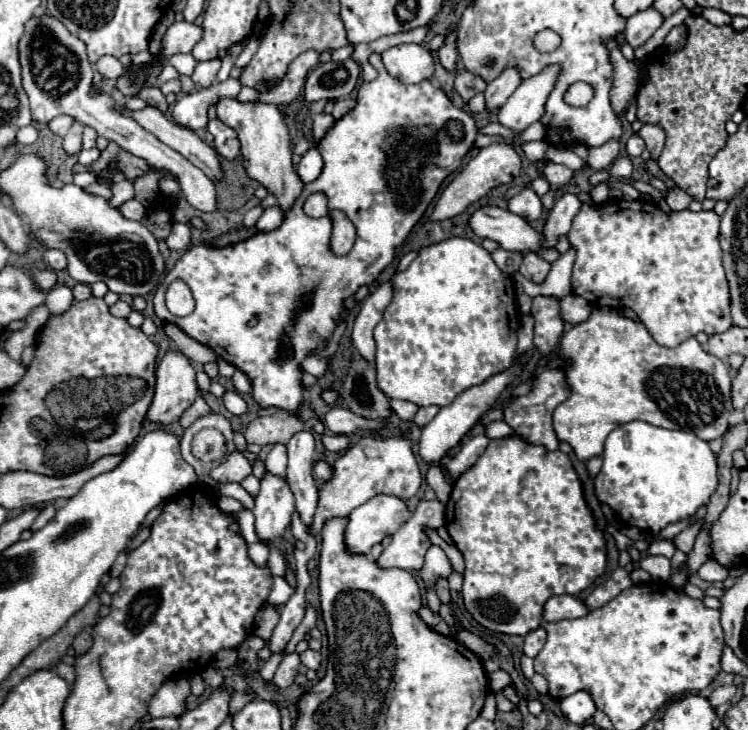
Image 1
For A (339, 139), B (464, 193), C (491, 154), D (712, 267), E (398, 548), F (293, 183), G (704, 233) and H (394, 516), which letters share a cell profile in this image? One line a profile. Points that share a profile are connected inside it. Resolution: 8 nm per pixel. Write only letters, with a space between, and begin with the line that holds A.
A
B C
D G
E
F
H

